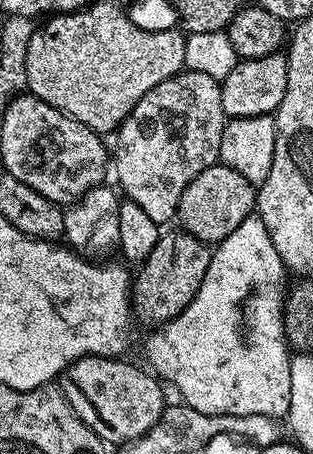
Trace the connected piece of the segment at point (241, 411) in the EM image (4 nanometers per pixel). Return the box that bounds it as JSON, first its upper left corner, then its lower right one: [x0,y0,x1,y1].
[146,213,292,420]

